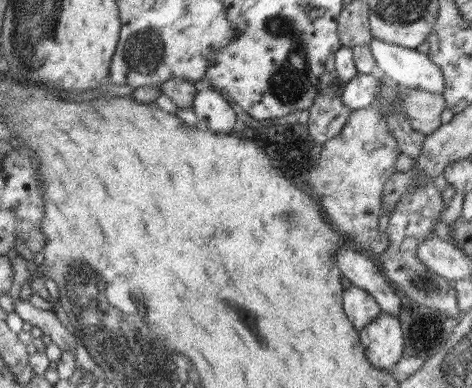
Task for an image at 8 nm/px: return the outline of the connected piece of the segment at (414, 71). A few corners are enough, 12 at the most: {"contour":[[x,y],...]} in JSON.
{"contour":[[374,38],[376,71],[394,84],[438,94],[428,55]]}

